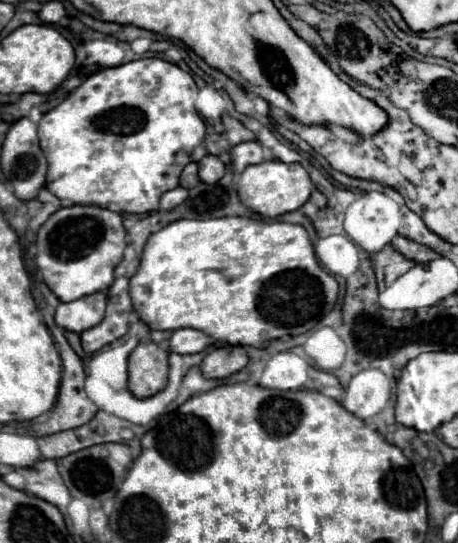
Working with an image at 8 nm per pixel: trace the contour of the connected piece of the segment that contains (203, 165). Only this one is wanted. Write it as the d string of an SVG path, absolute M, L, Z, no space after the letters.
M205 155L201 161L199 161L199 177L203 183L217 183L221 177L225 175L225 165L221 163L219 157L215 155Z

